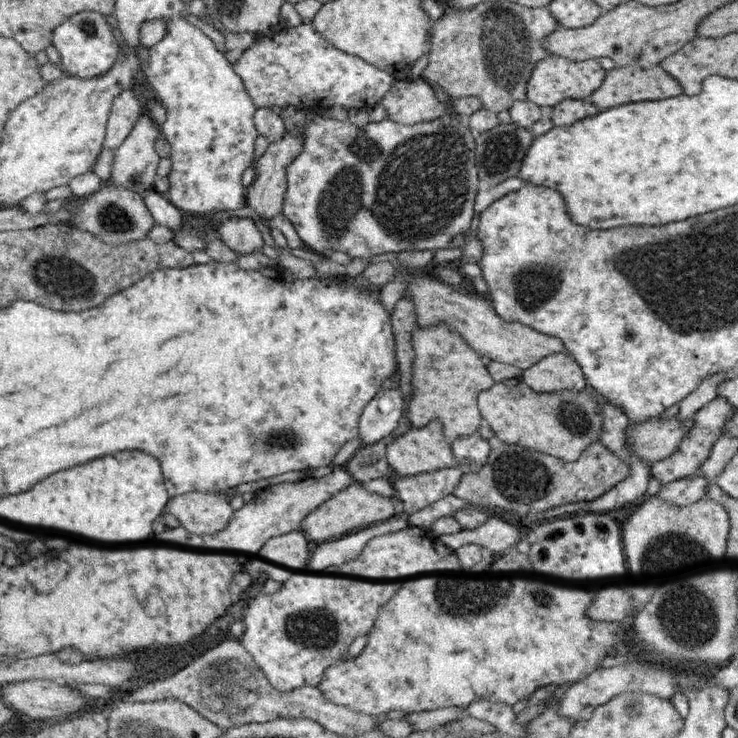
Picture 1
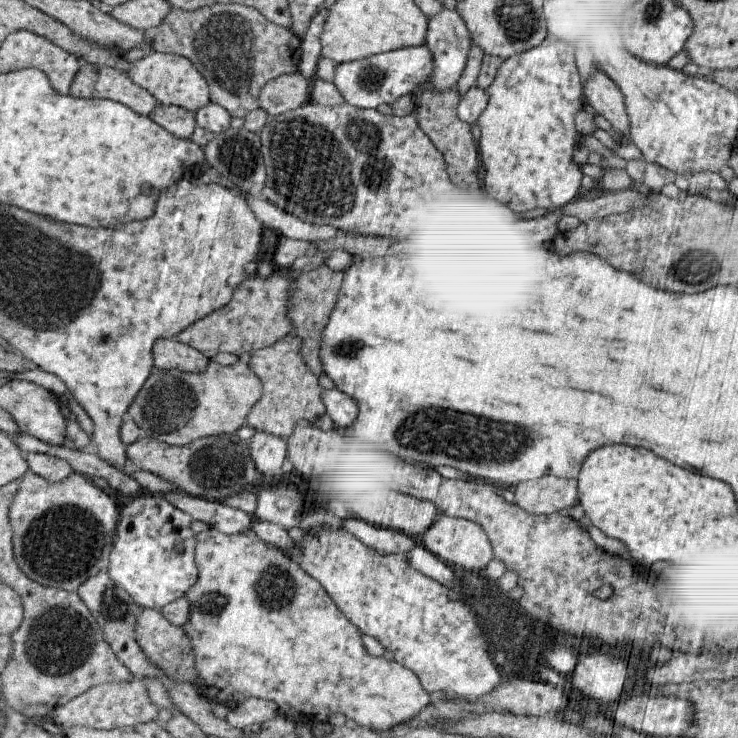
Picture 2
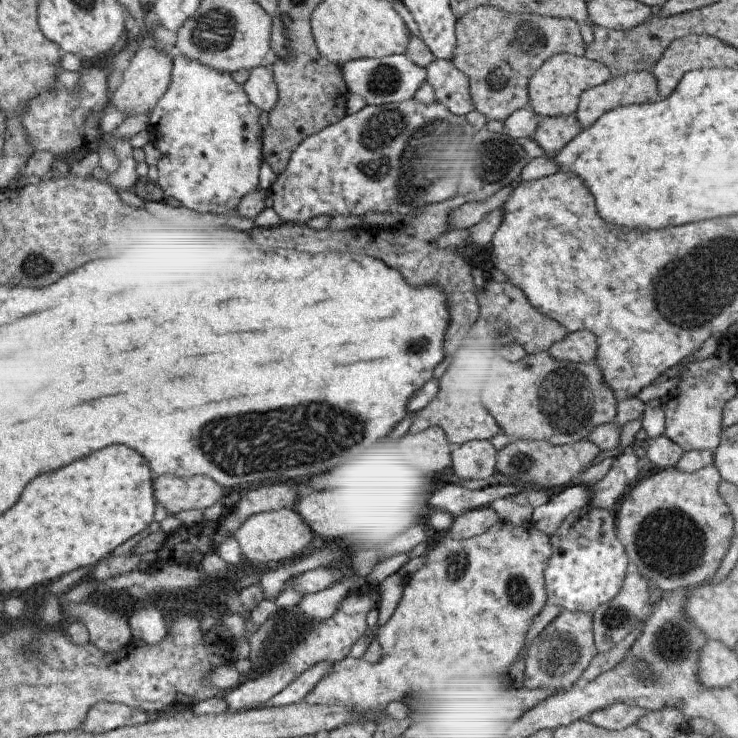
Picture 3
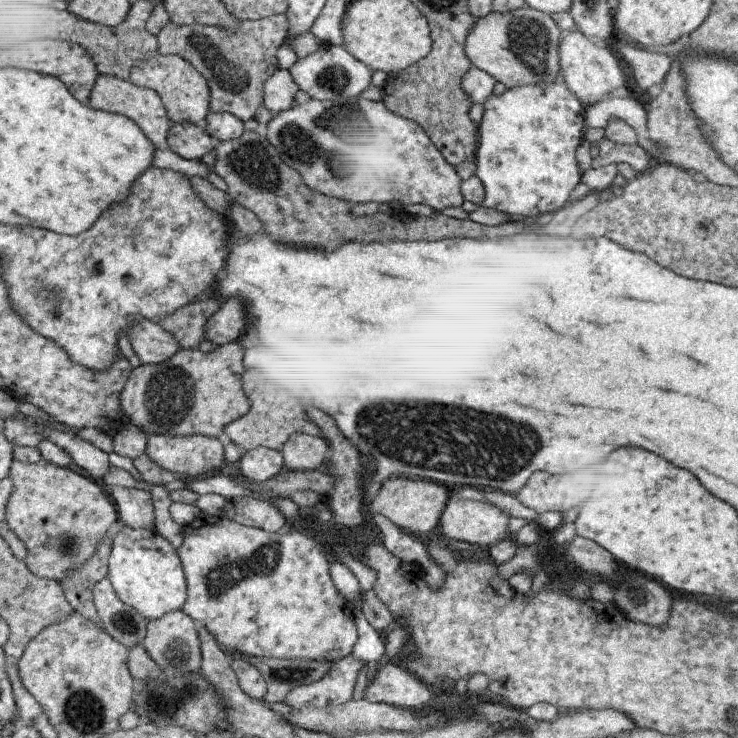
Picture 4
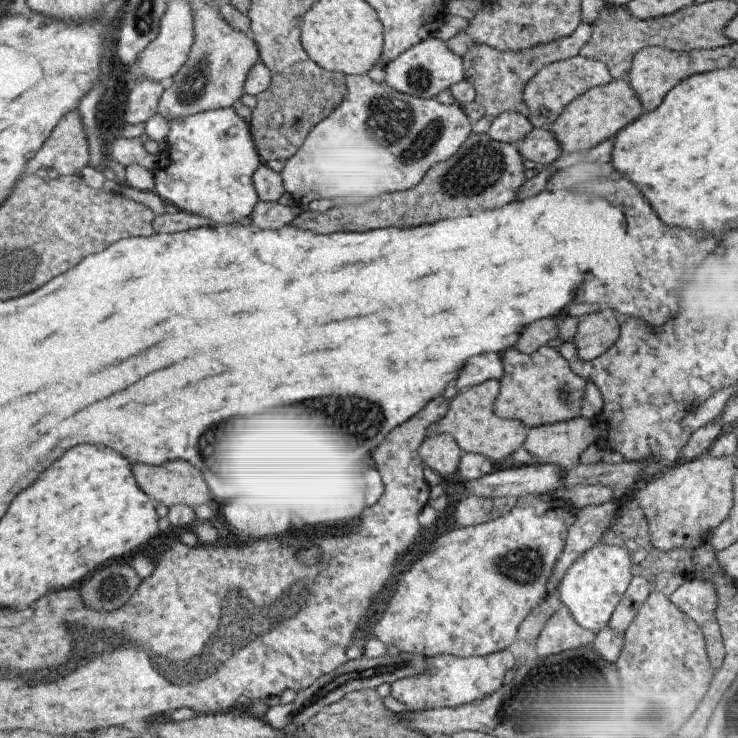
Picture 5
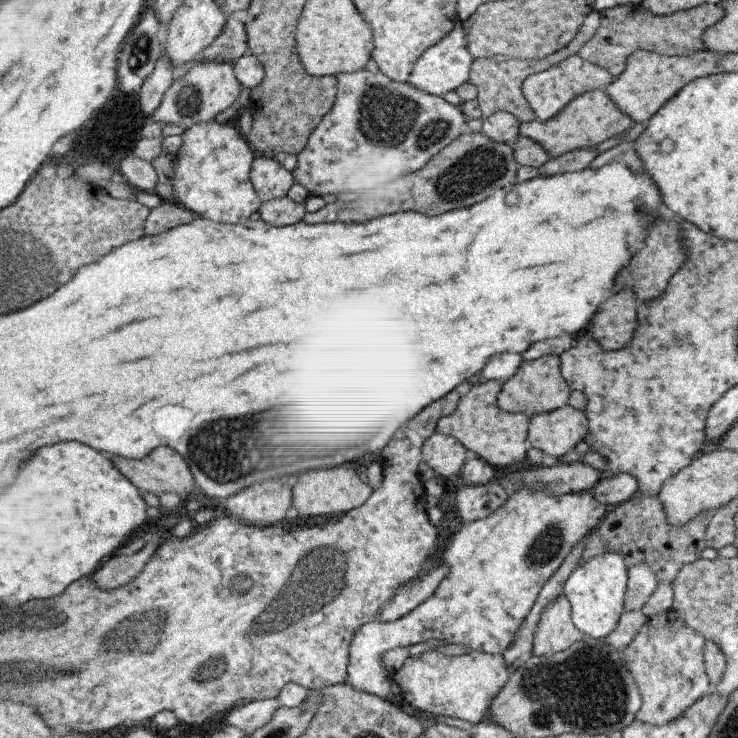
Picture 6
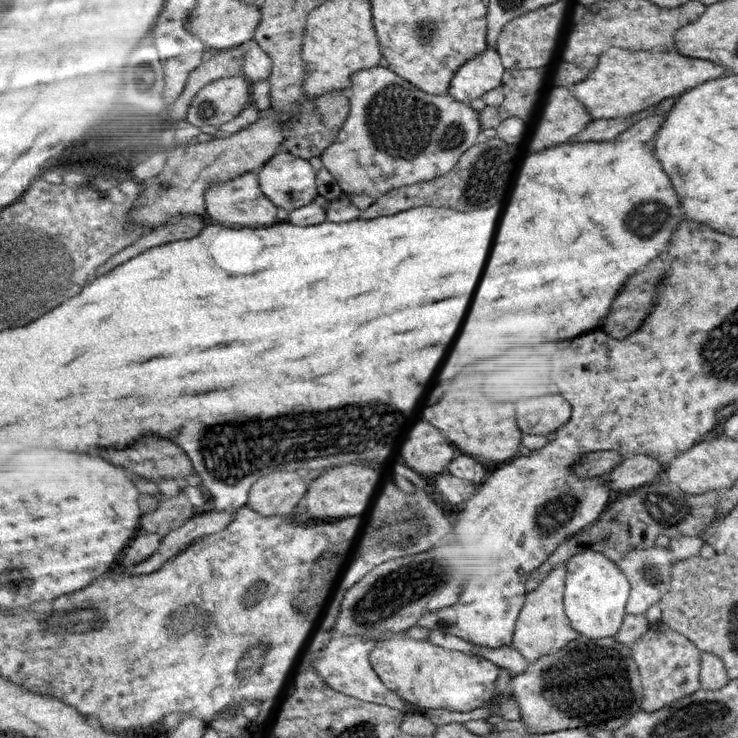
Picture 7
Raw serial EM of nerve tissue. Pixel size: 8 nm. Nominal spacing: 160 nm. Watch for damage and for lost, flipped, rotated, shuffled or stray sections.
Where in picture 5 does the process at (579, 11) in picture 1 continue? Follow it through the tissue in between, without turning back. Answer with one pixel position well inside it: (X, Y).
(665, 2)

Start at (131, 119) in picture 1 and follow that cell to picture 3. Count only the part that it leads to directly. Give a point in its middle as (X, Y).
(145, 81)

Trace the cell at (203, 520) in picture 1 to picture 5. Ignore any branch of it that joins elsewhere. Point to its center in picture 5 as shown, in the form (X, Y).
(180, 484)

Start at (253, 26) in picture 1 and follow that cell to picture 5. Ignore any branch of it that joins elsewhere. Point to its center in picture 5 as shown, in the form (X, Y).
(216, 78)

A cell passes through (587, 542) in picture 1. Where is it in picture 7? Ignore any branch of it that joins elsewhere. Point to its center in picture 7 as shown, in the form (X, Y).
(595, 596)

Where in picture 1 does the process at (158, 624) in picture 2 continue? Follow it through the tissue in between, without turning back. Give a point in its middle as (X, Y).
(610, 605)

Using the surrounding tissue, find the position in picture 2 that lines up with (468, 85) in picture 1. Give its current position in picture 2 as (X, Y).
(269, 83)

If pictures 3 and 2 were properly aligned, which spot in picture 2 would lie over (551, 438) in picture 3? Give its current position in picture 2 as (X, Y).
(186, 438)

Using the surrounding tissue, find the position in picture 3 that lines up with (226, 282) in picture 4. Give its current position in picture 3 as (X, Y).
(511, 282)

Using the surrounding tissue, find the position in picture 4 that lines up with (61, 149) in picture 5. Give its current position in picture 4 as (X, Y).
(676, 149)

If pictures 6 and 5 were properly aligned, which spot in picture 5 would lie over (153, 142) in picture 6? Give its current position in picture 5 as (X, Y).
(153, 142)

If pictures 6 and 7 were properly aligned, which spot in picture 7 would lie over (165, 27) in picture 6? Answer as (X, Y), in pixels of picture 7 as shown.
(172, 30)

